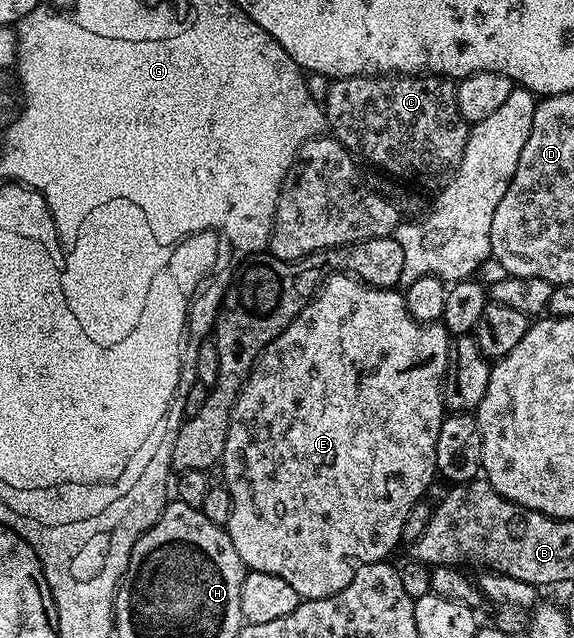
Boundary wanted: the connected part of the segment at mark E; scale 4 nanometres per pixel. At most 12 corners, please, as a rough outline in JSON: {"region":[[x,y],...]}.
{"region":[[329,275],[220,463],[247,571],[327,598],[436,478],[452,338]]}

